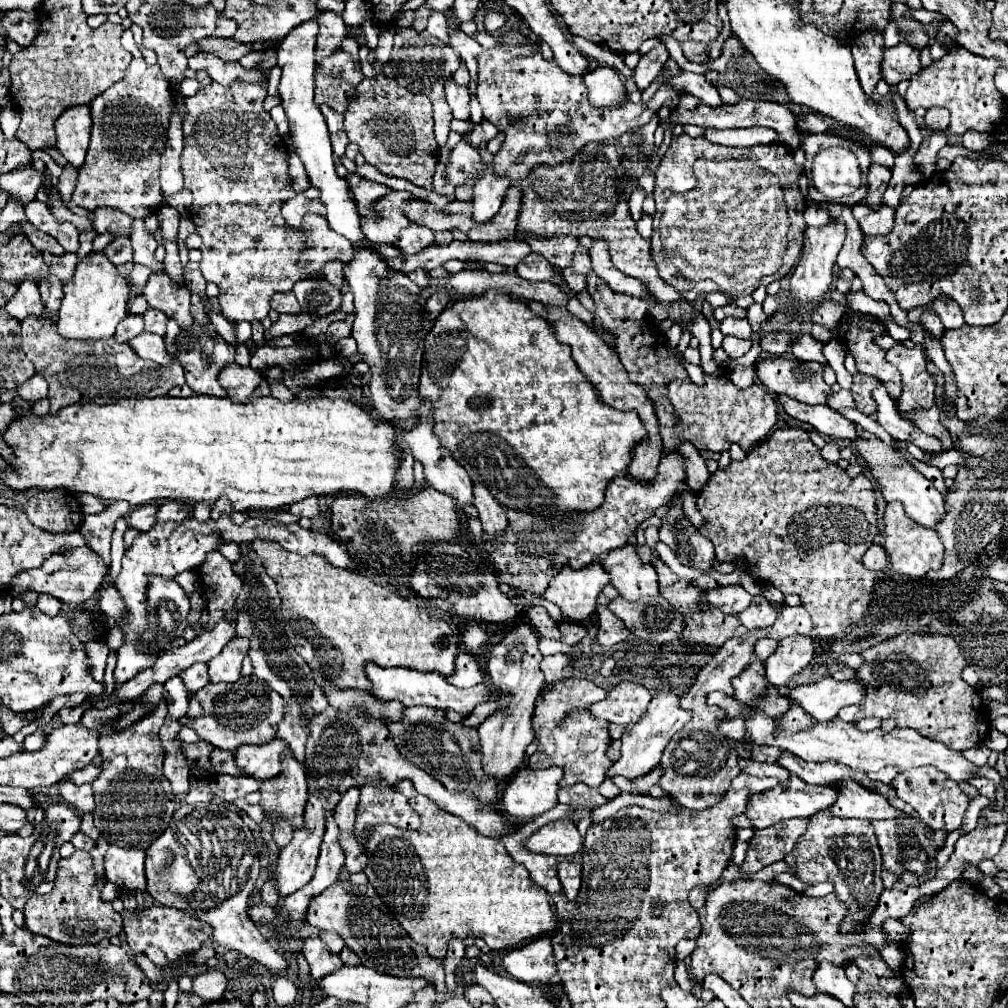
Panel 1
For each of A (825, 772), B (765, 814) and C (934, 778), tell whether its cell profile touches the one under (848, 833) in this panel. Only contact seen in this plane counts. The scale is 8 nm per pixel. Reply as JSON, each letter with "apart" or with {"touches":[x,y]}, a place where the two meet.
{"A":"apart","B":{"touches":[818,811]},"C":"apart"}

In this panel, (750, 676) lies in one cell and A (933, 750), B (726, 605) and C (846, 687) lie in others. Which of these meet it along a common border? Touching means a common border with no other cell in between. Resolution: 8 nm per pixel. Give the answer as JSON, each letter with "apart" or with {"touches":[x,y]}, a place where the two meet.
{"A":{"touches":[751,709]},"B":"apart","C":{"touches":[789,697]}}

